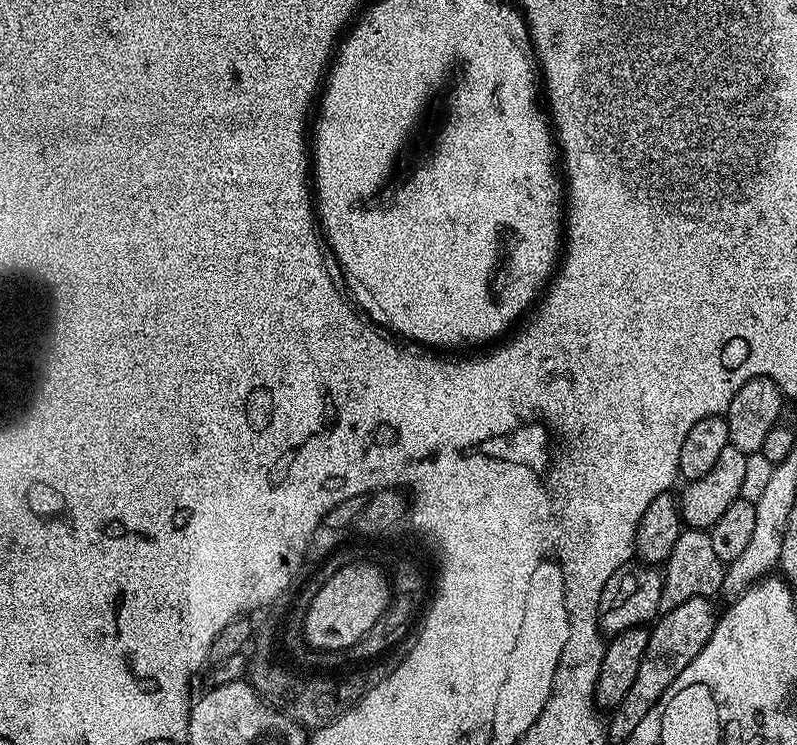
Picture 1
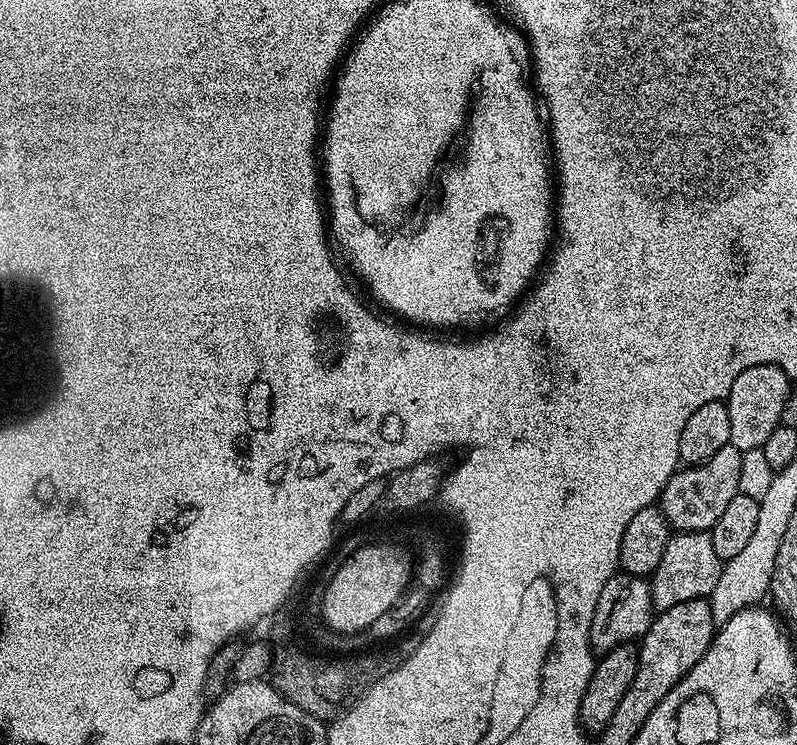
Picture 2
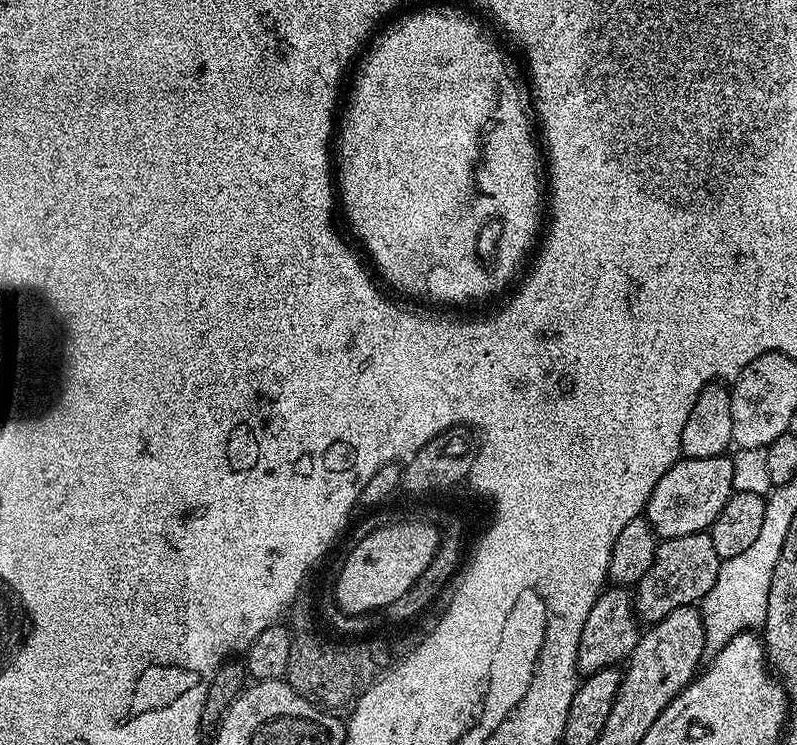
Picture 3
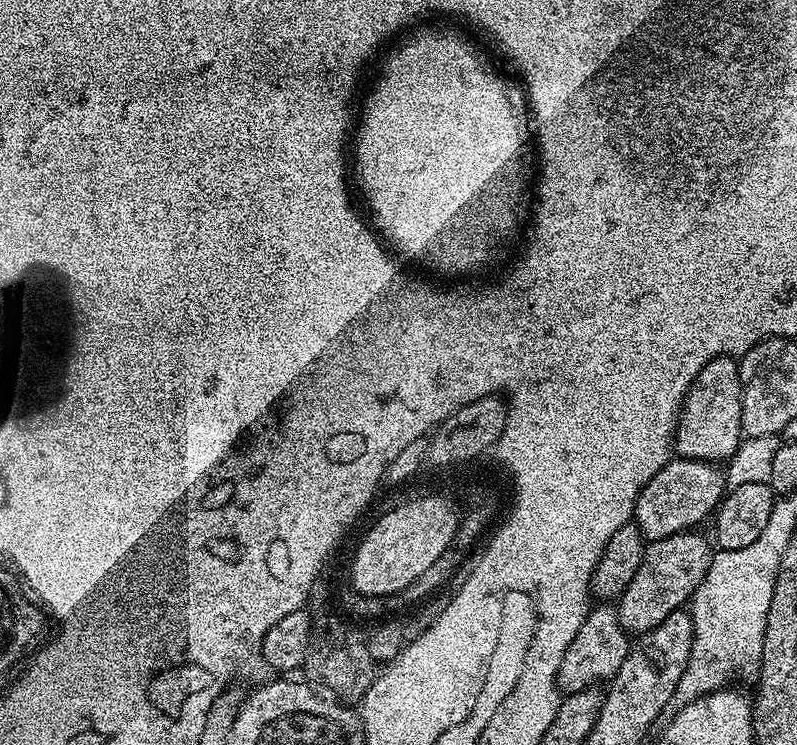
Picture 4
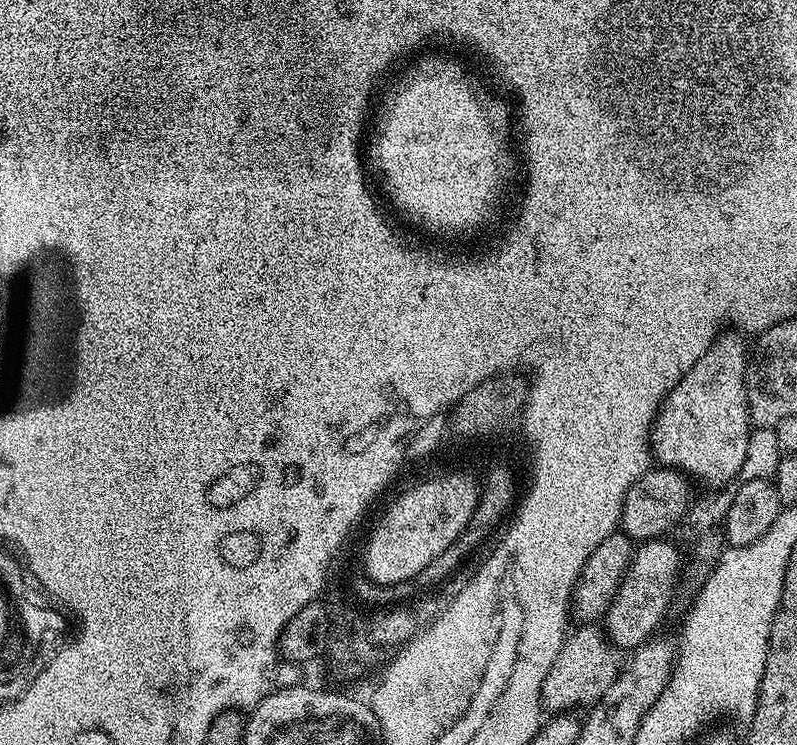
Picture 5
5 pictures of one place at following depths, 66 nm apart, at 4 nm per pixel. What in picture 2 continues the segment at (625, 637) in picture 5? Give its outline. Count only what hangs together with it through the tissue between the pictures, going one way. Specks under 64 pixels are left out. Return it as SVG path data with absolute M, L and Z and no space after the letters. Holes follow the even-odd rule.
M676 532L669 535L662 562L652 572L652 606L657 613L678 606L678 602L703 600L711 597L714 586L718 586L722 562L714 554L714 542L708 532Z

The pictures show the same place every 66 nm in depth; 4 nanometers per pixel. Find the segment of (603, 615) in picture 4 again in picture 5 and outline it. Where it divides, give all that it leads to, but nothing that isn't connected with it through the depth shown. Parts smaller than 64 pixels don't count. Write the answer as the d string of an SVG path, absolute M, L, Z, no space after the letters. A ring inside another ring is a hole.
M599 623L580 624L573 627L565 635L562 650L558 650L558 658L554 658L554 666L550 666L550 674L546 674L546 682L542 682L541 705L549 708L549 713L559 714L573 710L587 710L599 702L602 694L614 686L621 665L616 664L617 649L612 647L607 632Z

